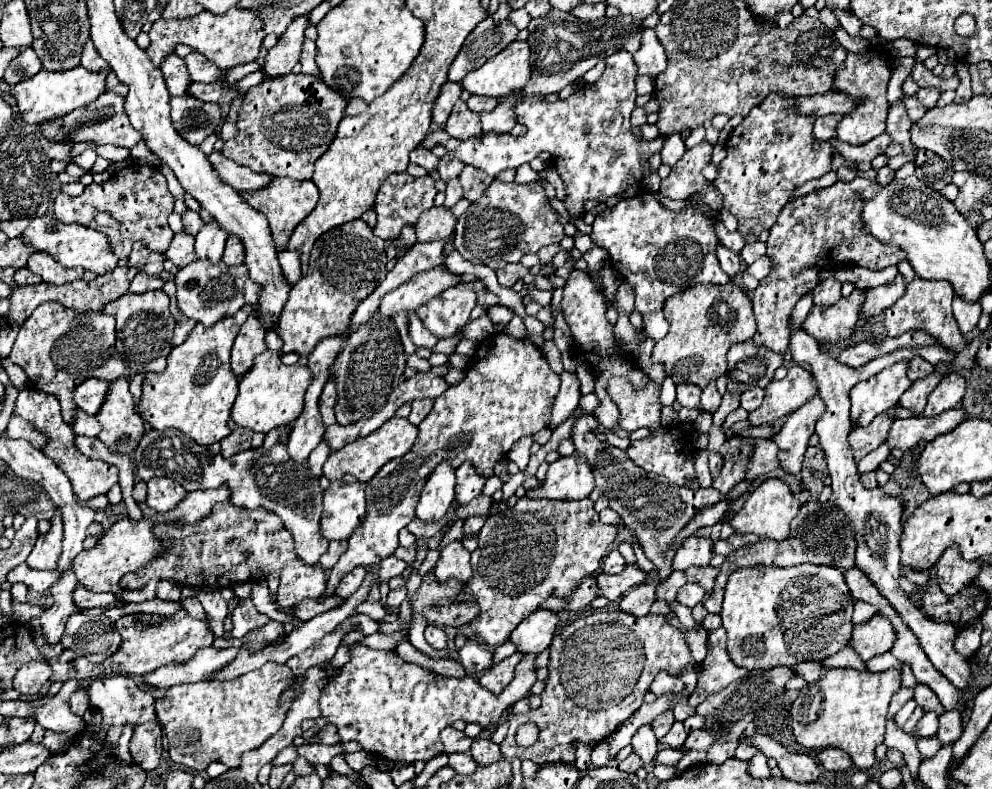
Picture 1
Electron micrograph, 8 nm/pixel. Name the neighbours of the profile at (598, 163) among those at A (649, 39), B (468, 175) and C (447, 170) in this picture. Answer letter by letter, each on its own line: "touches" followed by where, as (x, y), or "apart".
A: touches (635, 64)
B: touches (480, 169)
C: touches (458, 158)

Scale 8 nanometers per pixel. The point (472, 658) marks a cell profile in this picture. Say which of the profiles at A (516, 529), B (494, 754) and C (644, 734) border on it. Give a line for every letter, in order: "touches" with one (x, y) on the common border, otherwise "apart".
A: touches (482, 642)
B: apart
C: apart

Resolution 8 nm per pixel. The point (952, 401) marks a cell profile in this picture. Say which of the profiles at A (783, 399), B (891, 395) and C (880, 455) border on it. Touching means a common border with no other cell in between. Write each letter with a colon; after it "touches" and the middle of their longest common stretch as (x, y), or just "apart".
A: apart
B: apart
C: apart

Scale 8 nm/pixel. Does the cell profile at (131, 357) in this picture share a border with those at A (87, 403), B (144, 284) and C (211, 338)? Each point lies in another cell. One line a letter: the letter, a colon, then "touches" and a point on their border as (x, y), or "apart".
A: apart
B: touches (145, 291)
C: touches (165, 364)

